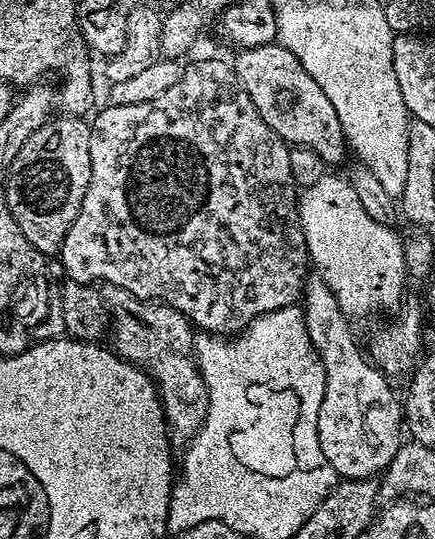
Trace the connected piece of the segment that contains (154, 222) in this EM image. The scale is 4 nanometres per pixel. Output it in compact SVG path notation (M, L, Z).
M199 60L191 65L188 63L184 67L183 77L173 82L173 86L169 86L169 90L165 90L161 98L129 106L108 103L106 107L99 113L96 111L95 120L90 121L91 181L81 202L81 210L69 234L65 234L63 247L57 253L58 259L63 259L63 268L67 271L66 279L82 284L94 285L102 282L121 286L121 290L129 290L134 296L141 296L144 300L173 306L196 329L224 338L242 332L247 325L252 324L256 316L298 305L303 295L304 283L309 276L309 257L307 243L303 241L303 227L299 225L297 189L293 174L289 174L291 148L272 128L265 126L265 118L257 114L257 106L253 106L253 98L249 98L249 94L241 86L234 67L223 60Z

